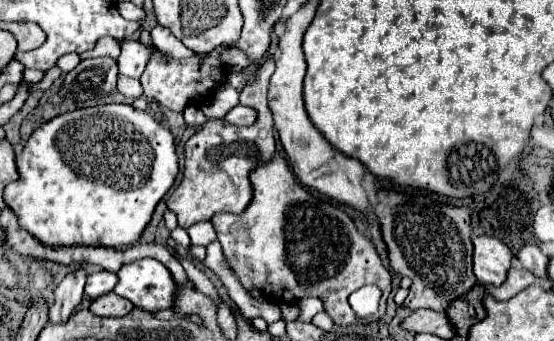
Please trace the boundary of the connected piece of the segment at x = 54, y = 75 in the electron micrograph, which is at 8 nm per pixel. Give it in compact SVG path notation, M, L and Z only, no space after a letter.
M53 66L51 70L47 70L47 72L45 72L45 76L43 76L43 80L41 80L41 82L29 84L29 86L27 86L27 90L29 90L29 92L37 92L37 90L47 90L47 88L49 88L49 86L51 86L51 84L53 84L53 82L55 82L55 80L57 80L57 78L61 76L61 74L63 74L63 72L61 72L61 70L57 68L57 66Z

